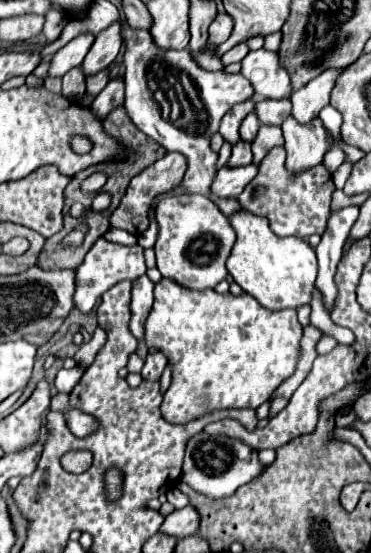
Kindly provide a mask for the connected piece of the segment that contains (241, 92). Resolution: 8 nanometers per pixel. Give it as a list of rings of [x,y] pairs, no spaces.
[[[128,25],[122,27],[122,37],[126,45],[124,53],[124,65],[126,65],[126,111],[132,119],[132,123],[144,131],[148,137],[164,145],[168,151],[178,151],[188,157],[188,171],[178,185],[178,189],[168,191],[154,199],[154,205],[150,209],[150,227],[138,237],[138,245],[144,249],[154,247],[158,237],[158,225],[156,225],[156,205],[162,201],[162,197],[170,195],[204,195],[212,199],[224,215],[232,215],[242,211],[242,205],[238,199],[226,199],[226,197],[212,197],[212,177],[216,175],[216,161],[218,153],[208,149],[208,139],[218,133],[220,119],[236,105],[250,97],[254,97],[252,85],[244,81],[242,75],[230,75],[226,71],[206,71],[202,69],[190,55],[188,49],[172,51],[172,49],[160,49],[148,31],[130,29]]]

